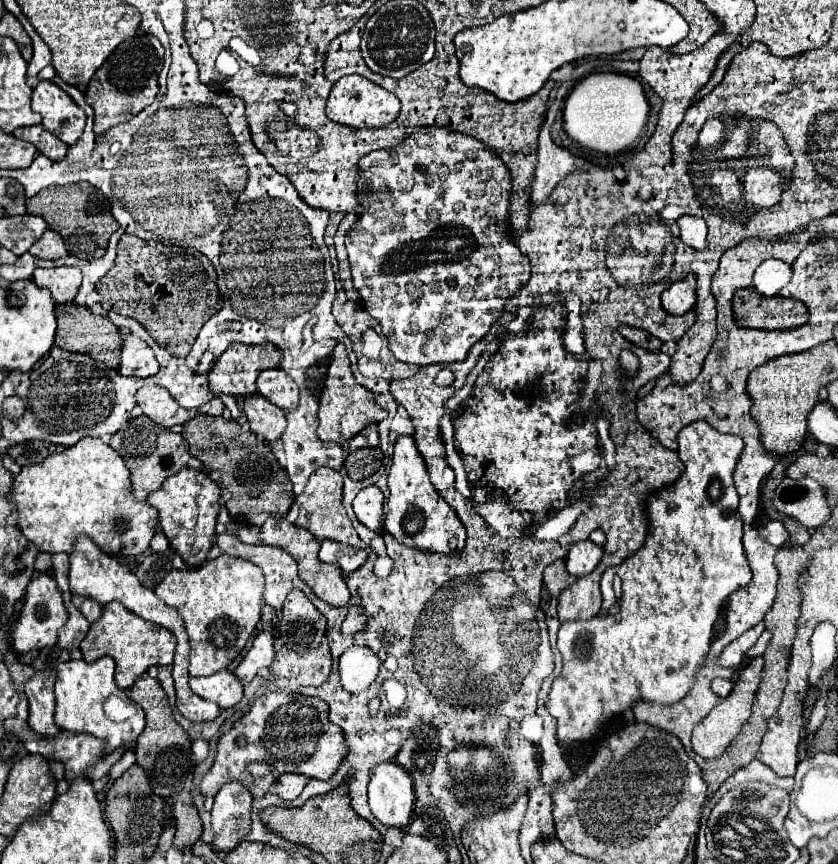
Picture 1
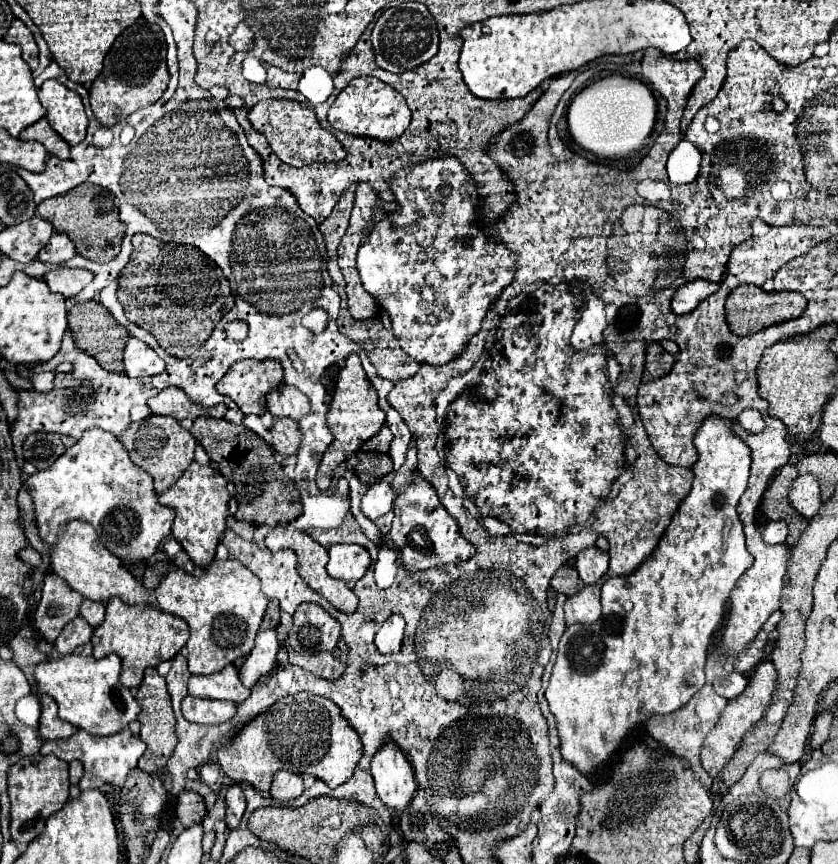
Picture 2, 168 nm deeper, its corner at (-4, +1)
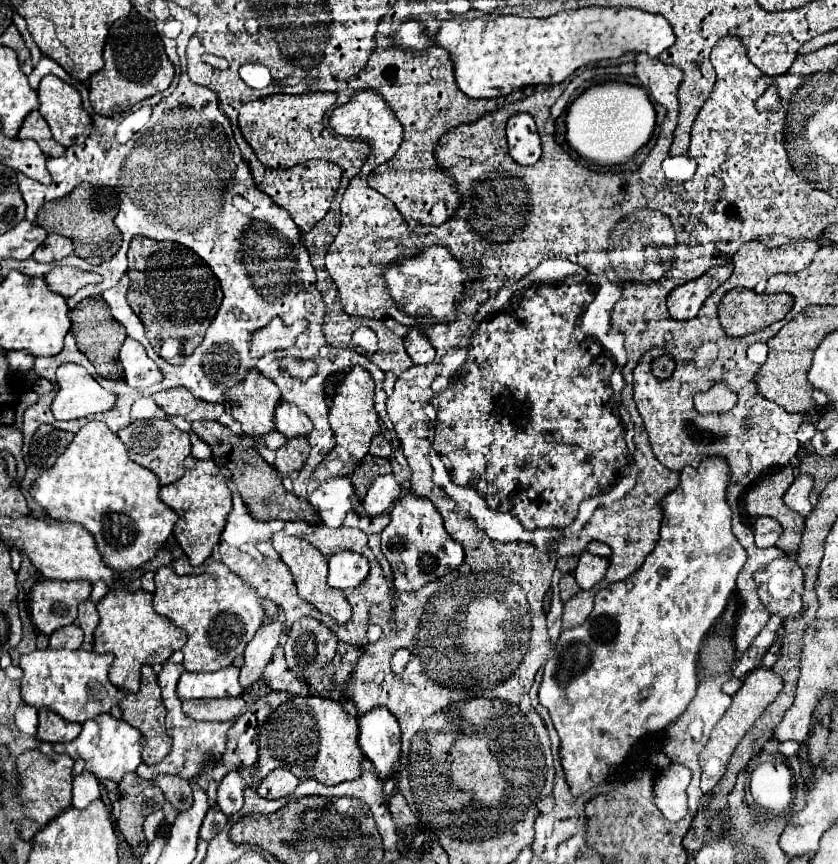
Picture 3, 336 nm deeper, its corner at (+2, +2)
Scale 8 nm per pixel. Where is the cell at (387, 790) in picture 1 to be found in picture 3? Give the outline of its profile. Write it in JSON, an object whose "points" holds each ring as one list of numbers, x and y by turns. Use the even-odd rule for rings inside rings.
{"points":[[378,706,378,708,372,708,370,712,360,716,358,744,360,744,362,752,366,754,366,758,374,764,380,780,388,780,388,778,394,776,396,762,398,762,398,756,400,756,400,728,398,728,398,722,394,720,394,716,390,714,388,708]]}

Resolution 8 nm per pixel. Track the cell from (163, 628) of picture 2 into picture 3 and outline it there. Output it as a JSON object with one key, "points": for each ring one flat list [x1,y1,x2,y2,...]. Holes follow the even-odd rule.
{"points":[[112,588,98,604,100,624,94,632,94,650,112,652,114,662,108,672,108,680,126,692,138,692,140,688,140,668,144,664,164,664,172,652,180,650,186,644,184,630,180,630,172,620,158,614,152,608,152,594,146,590,128,590]]}

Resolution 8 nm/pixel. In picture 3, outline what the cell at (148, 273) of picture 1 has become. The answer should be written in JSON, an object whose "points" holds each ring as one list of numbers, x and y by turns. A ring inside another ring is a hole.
{"points":[[144,236,130,242,128,260,130,308,142,320,156,354,170,364,182,364,184,358,202,342,206,328,220,308,222,288,214,272,190,248,176,242,156,242]]}

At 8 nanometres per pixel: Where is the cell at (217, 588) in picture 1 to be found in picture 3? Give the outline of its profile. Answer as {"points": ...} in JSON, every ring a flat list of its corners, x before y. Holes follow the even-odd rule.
{"points":[[212,562,202,574,178,576,164,566,156,572,154,610,170,618,188,636,184,652,184,668,190,672,212,672,230,666,252,640,264,620,264,608,256,598,256,590,242,582,222,562]]}

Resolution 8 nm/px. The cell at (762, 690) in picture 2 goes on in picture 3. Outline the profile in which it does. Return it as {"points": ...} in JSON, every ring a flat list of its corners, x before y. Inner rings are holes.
{"points":[[756,668,752,670,744,682,742,682,742,688,732,696,732,706,728,708,728,712,720,718,720,722,716,724,716,728,712,730,712,736,708,740,708,744,704,746,704,750,700,752,700,768,702,768,702,782,700,782,700,788,702,792,710,792,718,782,720,778,724,776,726,772,726,766,728,766,728,760,738,744,738,740,750,730,750,726,760,718,760,714,766,710,766,706,780,694,782,690,782,680,780,676,776,676,772,670,768,668]]}

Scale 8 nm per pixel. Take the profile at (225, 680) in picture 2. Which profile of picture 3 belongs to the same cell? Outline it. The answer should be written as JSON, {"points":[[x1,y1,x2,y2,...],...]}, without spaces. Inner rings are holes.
{"points":[[228,666,218,672,182,672,178,680,176,694,180,700,192,698,224,698,224,696,240,696,242,686,238,682,240,668]]}

